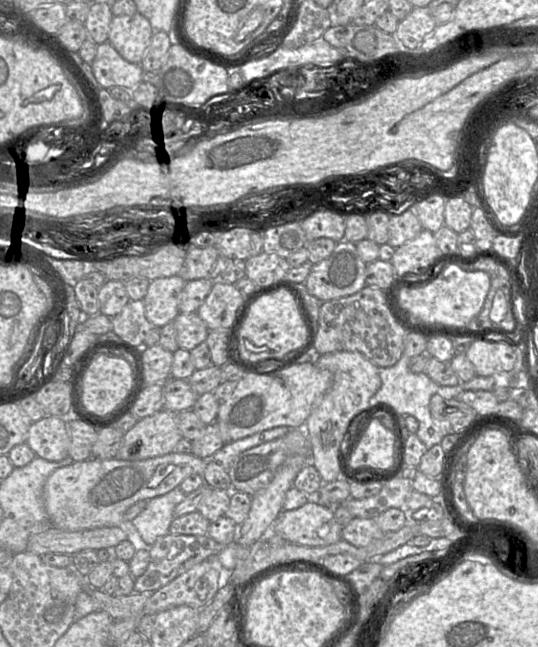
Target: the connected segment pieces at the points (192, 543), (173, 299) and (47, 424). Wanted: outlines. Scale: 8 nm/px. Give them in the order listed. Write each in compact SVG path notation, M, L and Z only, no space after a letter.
M172 535L159 538L149 548L149 563L146 571L134 581L133 593L153 593L164 587L179 575L193 566L212 558L223 546L216 543L208 535Z
M179 275L150 281L143 303L146 318L154 327L163 327L173 322L180 313L180 293L185 283Z
M46 415L32 422L26 444L37 457L58 462L69 456L69 438L66 431L66 418Z

